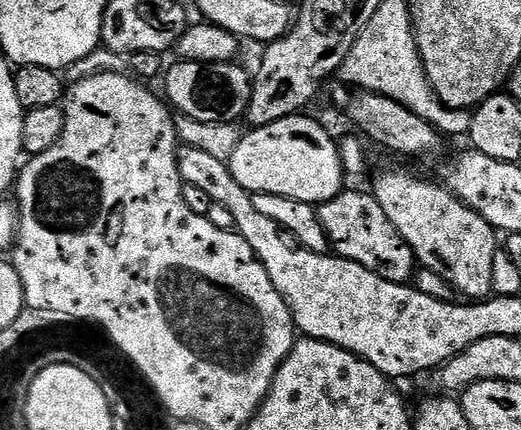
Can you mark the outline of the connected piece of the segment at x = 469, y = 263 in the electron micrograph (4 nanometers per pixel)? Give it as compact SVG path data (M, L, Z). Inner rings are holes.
M404 171L382 172L376 179L374 194L378 205L382 205L382 213L390 217L394 229L398 229L398 233L402 233L404 240L412 247L420 267L438 273L438 277L446 280L459 294L461 291L465 300L479 301L492 295L492 269L494 253L498 249L498 235L485 219L478 217L478 213L470 210L460 199L455 199L439 182L427 183Z

